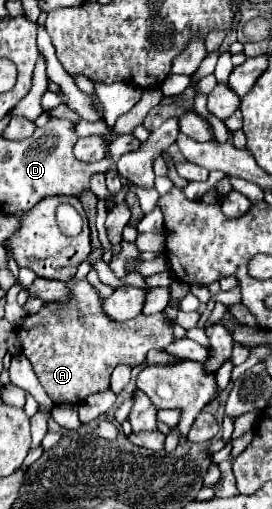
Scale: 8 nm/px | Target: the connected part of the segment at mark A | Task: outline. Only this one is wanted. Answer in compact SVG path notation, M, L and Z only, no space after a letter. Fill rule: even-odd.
M74 279L68 281L68 287L72 289L72 301L68 305L62 303L46 303L40 313L28 317L32 319L32 325L20 325L18 337L22 341L22 353L30 359L34 373L38 381L42 383L44 391L56 405L78 405L88 395L94 395L98 391L106 391L110 385L110 375L118 363L126 363L130 367L140 365L148 351L152 349L164 349L172 339L172 323L164 317L164 313L156 315L140 315L128 323L116 323L108 317L104 317L102 311L102 299L100 295L88 285L88 281L76 283Z

